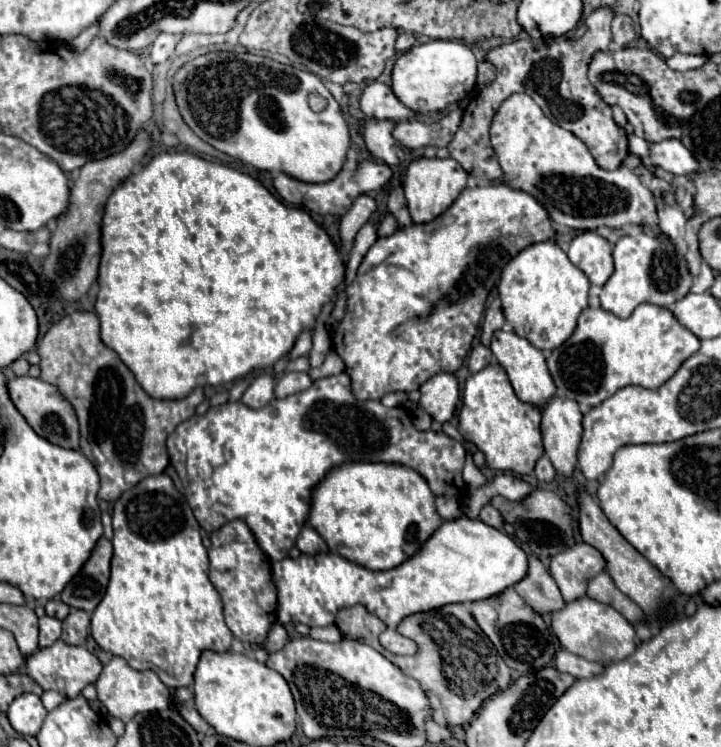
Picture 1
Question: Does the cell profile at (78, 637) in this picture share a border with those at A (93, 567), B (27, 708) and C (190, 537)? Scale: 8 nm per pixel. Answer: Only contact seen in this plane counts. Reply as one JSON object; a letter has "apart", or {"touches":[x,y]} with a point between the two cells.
{"A":{"touches":[82,609]},"B":"apart","C":{"touches":[89,625]}}

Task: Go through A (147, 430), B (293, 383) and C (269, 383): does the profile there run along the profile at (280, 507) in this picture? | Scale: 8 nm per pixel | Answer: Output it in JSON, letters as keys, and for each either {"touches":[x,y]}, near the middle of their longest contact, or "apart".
{"A":{"touches":[171,433]},"B":{"touches":[295,393]},"C":{"touches":[255,408]}}

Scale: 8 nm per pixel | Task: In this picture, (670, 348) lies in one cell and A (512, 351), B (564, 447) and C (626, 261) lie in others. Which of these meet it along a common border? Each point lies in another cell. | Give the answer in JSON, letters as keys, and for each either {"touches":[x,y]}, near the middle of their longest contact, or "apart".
{"A":{"touches":[551,376]},"B":{"touches":[569,398]},"C":{"touches":[635,308]}}

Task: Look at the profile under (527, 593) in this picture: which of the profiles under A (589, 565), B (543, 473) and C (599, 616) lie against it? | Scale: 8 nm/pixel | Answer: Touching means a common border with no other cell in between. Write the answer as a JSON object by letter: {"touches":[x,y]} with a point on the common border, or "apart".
{"A":{"touches":[555,582]},"B":"apart","C":{"touches":[557,609]}}

